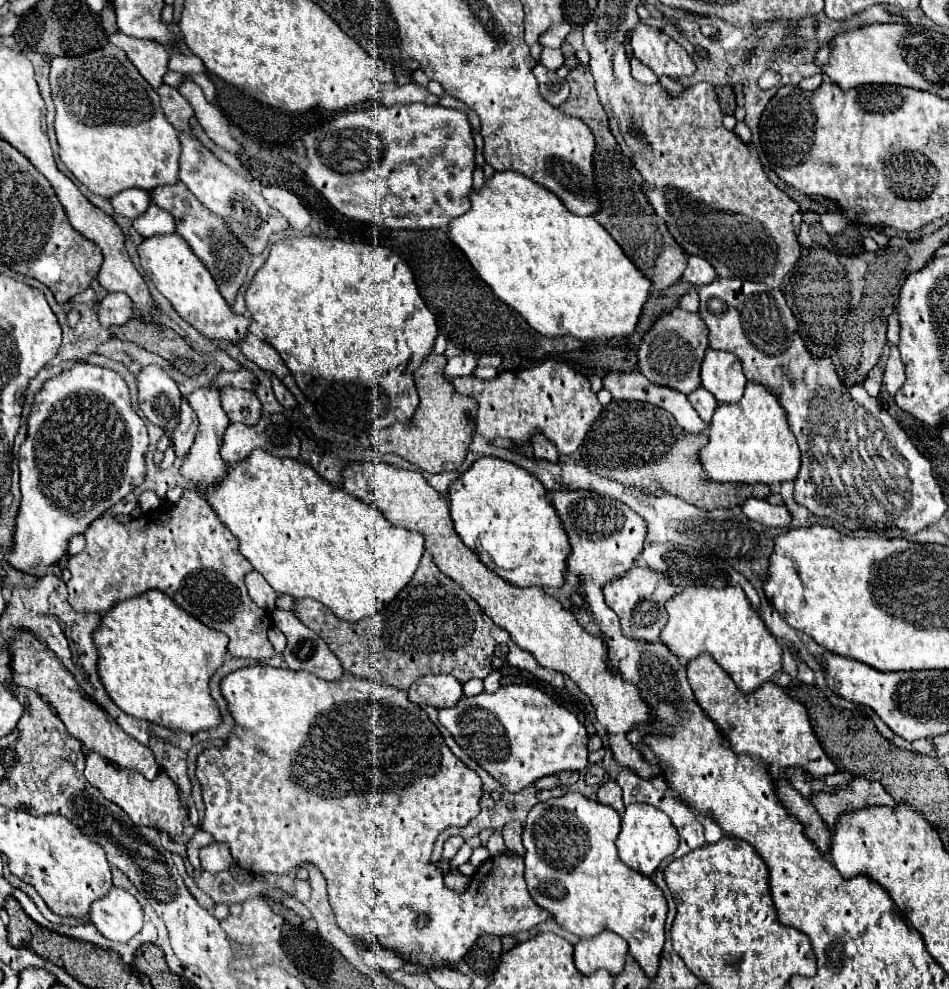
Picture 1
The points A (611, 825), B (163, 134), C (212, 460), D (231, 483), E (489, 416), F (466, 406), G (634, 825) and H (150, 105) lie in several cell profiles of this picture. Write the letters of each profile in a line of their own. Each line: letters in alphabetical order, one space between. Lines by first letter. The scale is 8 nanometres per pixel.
A
B H
C
D
E
F
G

